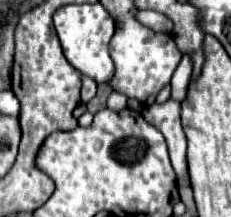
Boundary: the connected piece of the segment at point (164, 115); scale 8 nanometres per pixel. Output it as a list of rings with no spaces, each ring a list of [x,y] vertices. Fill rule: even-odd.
[[[167,100],[163,104],[153,104],[149,108],[143,108],[141,116],[149,124],[153,124],[157,130],[161,130],[161,134],[167,140],[171,164],[173,164],[177,176],[185,176],[187,174],[187,158],[185,158],[187,138],[185,138],[183,128],[181,128],[179,112],[181,112],[179,102]]]

